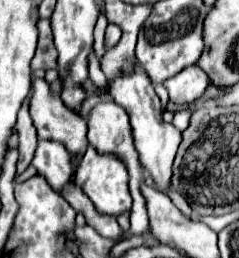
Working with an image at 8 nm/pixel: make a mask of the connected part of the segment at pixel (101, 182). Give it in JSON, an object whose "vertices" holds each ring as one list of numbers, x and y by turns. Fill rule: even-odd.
{"vertices":[[88,145,76,169,76,183,90,197,90,201,100,213,118,215,122,211,130,211,132,197,128,193,128,171,126,171,126,165,112,153,98,153,92,145]]}

